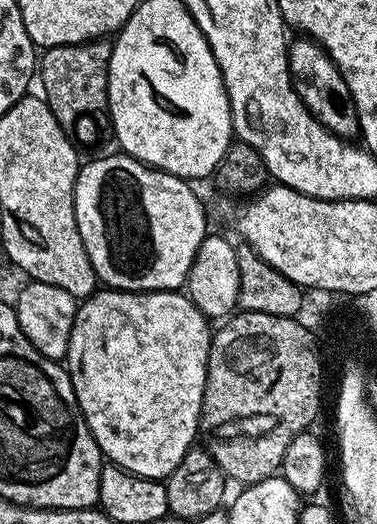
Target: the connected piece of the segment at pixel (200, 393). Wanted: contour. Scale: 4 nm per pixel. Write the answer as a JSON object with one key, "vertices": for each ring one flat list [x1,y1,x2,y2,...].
{"vertices":[[100,289,89,299,79,304,76,313,76,324,72,330,72,336,68,342,68,354,66,356,66,370,72,378,72,388,76,394,76,400,80,411,84,415,86,425,94,437,94,441,100,447,101,456,109,463,117,463,122,469,126,469,135,475,141,475,147,479,167,480,173,469,186,457,188,451,193,450,200,430,200,410,204,404,204,386,206,385,206,373,208,372,208,347,212,344,209,320,192,304,187,294,180,291,118,291,115,289]]}

